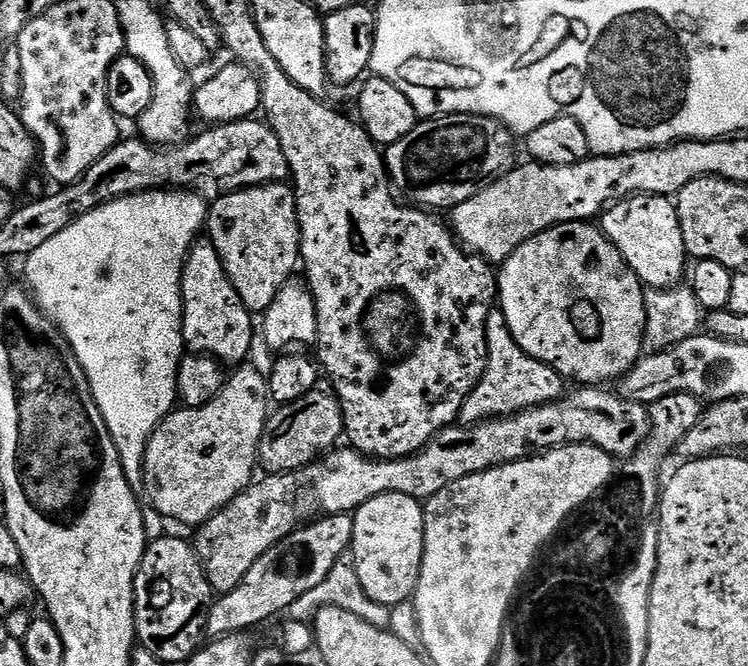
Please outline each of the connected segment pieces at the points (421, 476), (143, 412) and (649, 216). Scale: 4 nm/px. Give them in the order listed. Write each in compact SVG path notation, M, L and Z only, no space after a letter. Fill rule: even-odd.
M580 386L575 390L577 392L569 391L563 398L550 404L539 404L537 408L515 412L513 416L483 420L481 424L443 428L425 448L401 460L374 460L371 456L356 452L351 446L340 446L327 453L319 462L299 472L268 474L263 477L265 480L257 479L242 494L238 494L238 498L234 498L218 514L195 529L194 547L208 576L208 585L216 594L234 590L238 582L246 578L246 570L250 570L250 566L254 566L254 562L258 562L266 550L273 548L279 540L287 540L313 514L352 514L370 502L370 498L378 498L378 494L406 494L423 502L438 494L438 490L450 486L450 482L458 482L458 478L485 472L487 468L499 468L502 464L527 460L530 456L549 448L562 448L565 444L592 444L613 458L633 456L648 436L647 407L637 400L626 400L615 391L607 392L609 389L604 386Z
M153 190L151 192L138 192L134 196L123 196L90 210L90 214L82 214L82 218L78 218L73 224L66 226L66 230L58 230L58 234L54 234L54 238L49 238L43 246L38 246L38 250L34 250L23 261L24 276L28 279L28 284L26 283L27 291L35 300L36 307L64 333L68 344L74 350L74 354L88 379L94 402L106 422L106 430L110 430L110 438L118 450L122 470L134 489L139 489L144 481L144 455L154 430L160 425L160 421L166 419L168 413L173 411L178 404L176 395L178 366L186 355L184 346L184 303L182 302L180 279L188 251L192 249L198 237L205 231L208 223L208 210L209 205L204 197L197 192L187 190Z
M628 196L604 209L598 220L604 237L622 254L634 274L650 288L674 288L685 279L690 257L682 242L675 203L666 196Z

